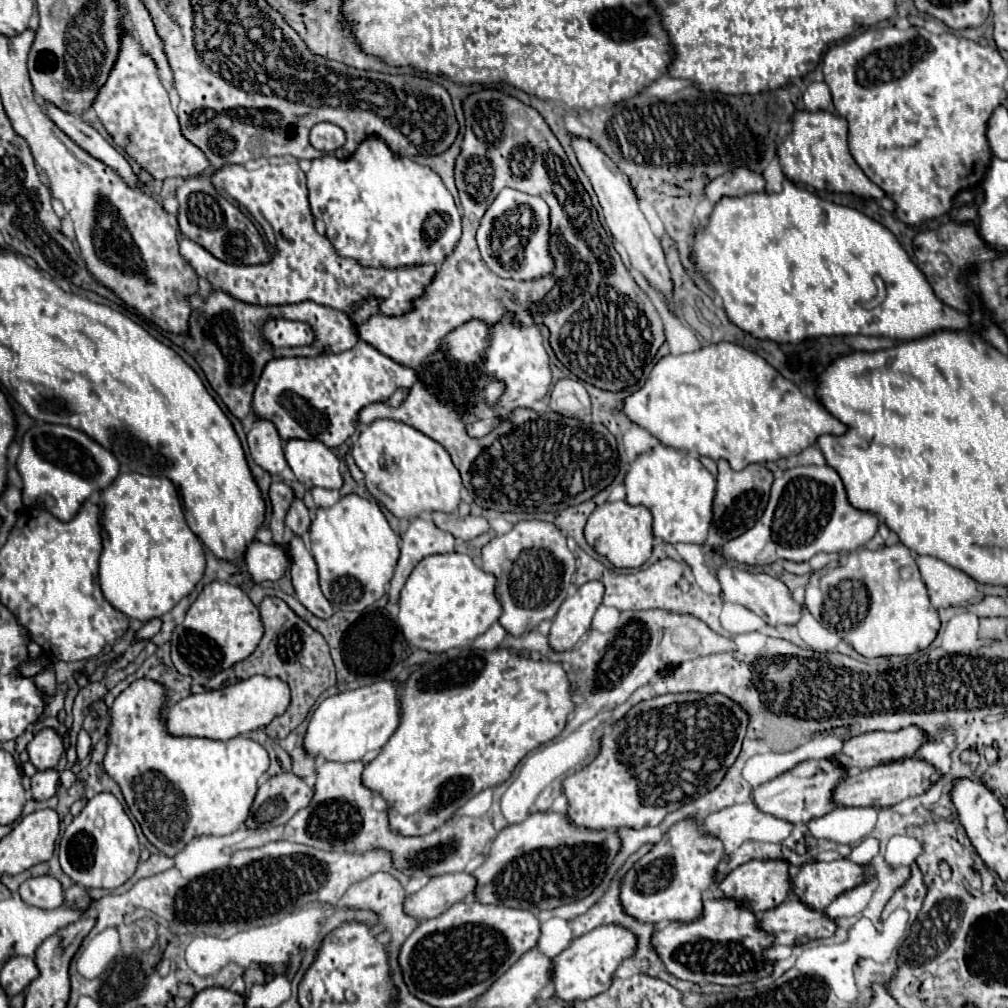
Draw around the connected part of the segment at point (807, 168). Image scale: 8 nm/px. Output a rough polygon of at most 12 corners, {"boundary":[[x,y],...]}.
{"boundary":[[795,111],[783,173],[817,191],[885,197],[847,149],[847,121]]}

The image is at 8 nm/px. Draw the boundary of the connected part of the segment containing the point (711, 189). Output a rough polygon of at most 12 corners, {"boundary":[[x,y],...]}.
{"boundary":[[745,167],[723,173],[705,189],[711,203],[765,187],[761,173]]}

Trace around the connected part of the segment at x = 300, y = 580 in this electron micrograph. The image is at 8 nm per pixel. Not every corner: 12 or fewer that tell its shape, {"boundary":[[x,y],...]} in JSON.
{"boundary":[[293,535],[287,543],[295,597],[319,619],[333,607],[319,589],[315,559]]}

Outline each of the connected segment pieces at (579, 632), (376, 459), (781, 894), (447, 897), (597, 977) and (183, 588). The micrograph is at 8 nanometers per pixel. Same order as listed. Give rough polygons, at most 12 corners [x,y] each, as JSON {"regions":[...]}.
{"regions":[[[589,581],[559,607],[549,645],[569,651],[589,631],[603,585]],[[377,419],[351,451],[397,519],[459,507],[445,447]],[[749,861],[717,887],[759,915],[791,895],[789,865]],[[469,873],[437,875],[405,897],[403,911],[419,921],[471,897]],[[619,925],[571,941],[551,965],[555,997],[587,1001],[609,989],[635,953]],[[167,477],[101,491],[103,597],[151,621],[205,553]]]}

